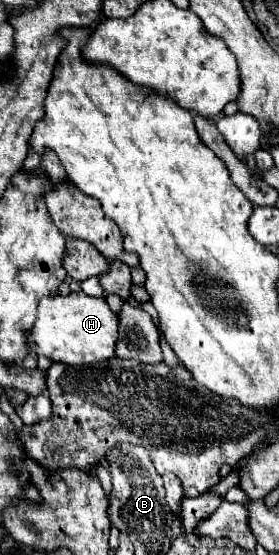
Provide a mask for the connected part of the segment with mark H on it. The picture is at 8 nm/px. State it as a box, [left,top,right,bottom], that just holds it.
[29,291,119,365]

